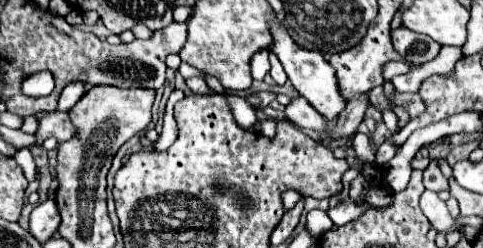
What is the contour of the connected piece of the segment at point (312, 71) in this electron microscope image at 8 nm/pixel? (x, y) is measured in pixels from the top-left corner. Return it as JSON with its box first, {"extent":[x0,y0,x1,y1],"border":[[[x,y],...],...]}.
{"extent":[268,25,346,123],"border":[[[272,25],[272,35],[274,35],[274,41],[268,49],[272,49],[278,59],[282,61],[284,65],[284,71],[288,75],[288,79],[292,81],[292,85],[296,87],[296,91],[320,113],[324,115],[330,123],[336,121],[338,113],[344,109],[346,101],[342,99],[342,95],[338,93],[338,83],[336,83],[336,75],[334,75],[334,69],[330,67],[330,63],[326,63],[326,59],[322,57],[320,51],[304,51],[302,47],[298,47],[292,37],[286,33],[286,27],[284,25]]]}

